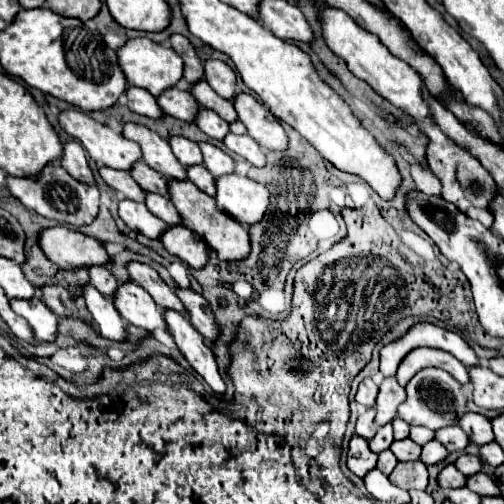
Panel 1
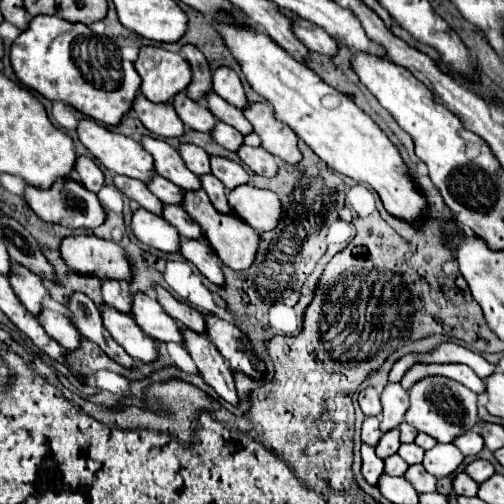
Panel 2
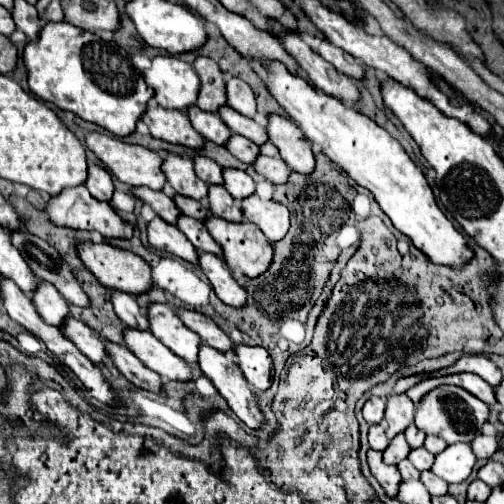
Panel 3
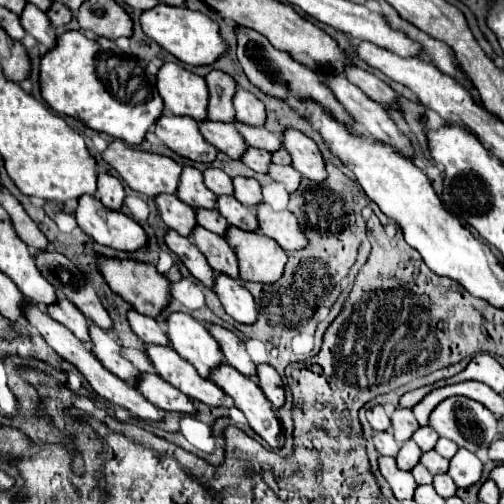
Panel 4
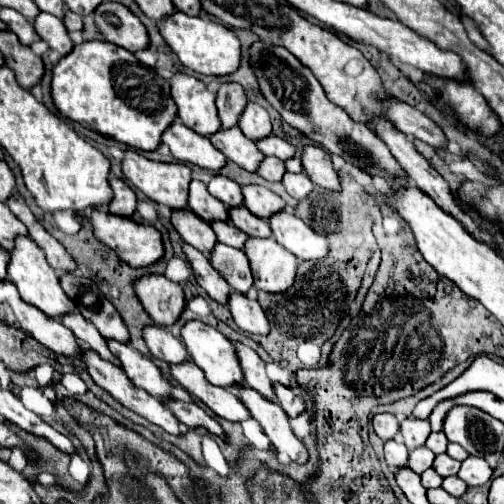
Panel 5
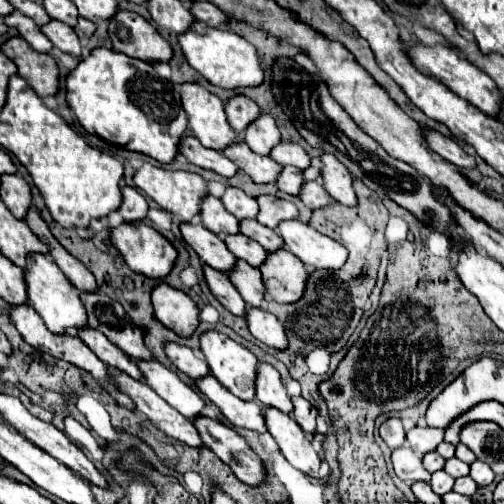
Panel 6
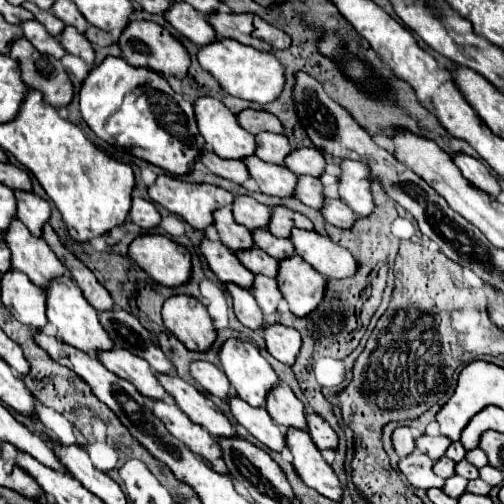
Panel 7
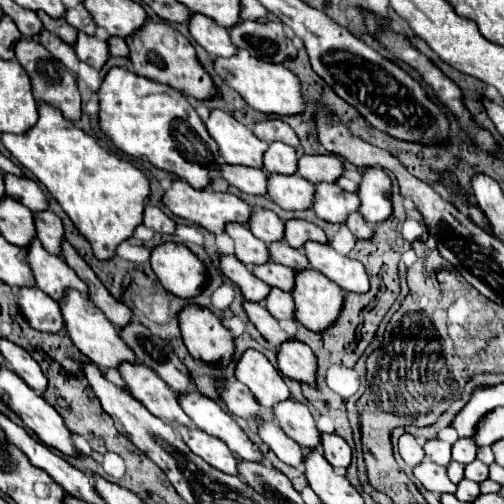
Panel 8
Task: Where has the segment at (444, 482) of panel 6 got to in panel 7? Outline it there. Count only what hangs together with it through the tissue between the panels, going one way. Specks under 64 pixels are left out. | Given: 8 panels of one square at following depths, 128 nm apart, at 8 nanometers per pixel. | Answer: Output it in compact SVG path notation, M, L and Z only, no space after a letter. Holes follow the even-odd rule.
M452 476L446 480L446 486L442 490L452 498L460 498L466 492L466 486L468 486L468 480L464 480L462 476Z

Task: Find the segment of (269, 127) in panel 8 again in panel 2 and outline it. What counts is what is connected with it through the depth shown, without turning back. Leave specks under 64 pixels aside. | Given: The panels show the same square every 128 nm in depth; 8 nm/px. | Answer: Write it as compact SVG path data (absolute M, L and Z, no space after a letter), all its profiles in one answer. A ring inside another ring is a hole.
M188 44L188 46L182 48L182 52L184 52L184 56L190 62L192 72L194 72L194 78L192 78L186 94L192 100L198 102L198 100L202 100L212 90L212 70L208 66L208 60L204 58L204 54L196 46Z

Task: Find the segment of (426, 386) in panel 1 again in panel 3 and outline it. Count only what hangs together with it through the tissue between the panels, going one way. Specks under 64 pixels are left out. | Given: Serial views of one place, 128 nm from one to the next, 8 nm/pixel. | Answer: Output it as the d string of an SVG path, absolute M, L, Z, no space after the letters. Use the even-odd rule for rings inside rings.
M440 386L432 390L416 408L416 420L414 424L424 430L426 434L434 434L444 438L448 444L466 442L470 444L480 432L482 424L488 420L490 408L482 400L476 400L476 396L468 394L464 388L458 386Z

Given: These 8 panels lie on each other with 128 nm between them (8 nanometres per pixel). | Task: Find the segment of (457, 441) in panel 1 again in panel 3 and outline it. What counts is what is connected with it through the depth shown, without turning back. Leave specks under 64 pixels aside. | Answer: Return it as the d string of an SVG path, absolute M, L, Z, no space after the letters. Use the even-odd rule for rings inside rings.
M480 434L480 436L476 436L476 440L470 446L478 458L490 458L498 450L498 440Z

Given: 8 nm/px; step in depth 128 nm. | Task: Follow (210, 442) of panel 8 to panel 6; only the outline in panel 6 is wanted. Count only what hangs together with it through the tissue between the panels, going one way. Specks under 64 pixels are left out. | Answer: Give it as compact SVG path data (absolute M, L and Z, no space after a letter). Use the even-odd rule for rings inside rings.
M118 374L118 376L114 376L114 380L124 394L132 396L136 408L142 414L146 414L148 420L152 424L156 424L162 432L166 432L168 436L172 436L172 438L176 438L182 444L188 444L192 448L202 446L202 440L200 440L196 426L188 418L180 416L180 412L176 412L170 404L166 404L148 384L132 380L126 374Z

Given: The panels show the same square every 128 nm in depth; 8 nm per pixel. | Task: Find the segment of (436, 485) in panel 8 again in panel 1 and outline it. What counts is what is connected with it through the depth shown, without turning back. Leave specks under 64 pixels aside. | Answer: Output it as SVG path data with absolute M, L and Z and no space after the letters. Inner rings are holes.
M368 408L364 414L358 416L358 422L356 422L356 434L358 436L362 436L366 440L372 440L372 436L376 434L374 416L376 416L376 410L374 408Z

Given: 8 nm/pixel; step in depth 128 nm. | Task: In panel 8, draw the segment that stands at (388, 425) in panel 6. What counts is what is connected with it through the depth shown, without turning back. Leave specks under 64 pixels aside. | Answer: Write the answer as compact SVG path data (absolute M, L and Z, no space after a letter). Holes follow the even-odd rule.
M402 434L402 436L400 436L398 450L400 450L402 460L404 460L408 466L420 464L420 462L424 460L424 450L422 450L422 446L416 442L416 438L414 438L412 434Z

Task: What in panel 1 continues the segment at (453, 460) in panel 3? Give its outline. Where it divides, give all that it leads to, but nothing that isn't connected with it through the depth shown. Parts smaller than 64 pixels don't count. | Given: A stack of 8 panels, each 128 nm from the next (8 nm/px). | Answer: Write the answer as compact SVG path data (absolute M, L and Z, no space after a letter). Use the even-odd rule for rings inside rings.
M432 440L432 442L428 442L428 444L422 448L420 460L422 460L426 466L434 466L434 464L438 464L438 462L444 462L444 458L446 458L448 454L450 454L450 452L448 452L438 440Z

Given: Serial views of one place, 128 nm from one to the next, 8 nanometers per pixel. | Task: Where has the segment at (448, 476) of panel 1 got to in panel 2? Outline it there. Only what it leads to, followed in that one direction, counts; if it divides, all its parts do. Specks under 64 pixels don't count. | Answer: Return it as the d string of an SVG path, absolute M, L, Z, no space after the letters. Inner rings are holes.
M460 472L454 478L454 490L460 496L476 496L478 494L478 484L466 472Z

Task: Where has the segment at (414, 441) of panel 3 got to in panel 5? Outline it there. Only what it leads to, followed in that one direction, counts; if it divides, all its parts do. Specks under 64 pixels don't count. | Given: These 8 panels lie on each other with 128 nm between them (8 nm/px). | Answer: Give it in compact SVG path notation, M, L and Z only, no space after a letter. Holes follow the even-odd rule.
M432 432L426 440L426 446L434 452L434 454L442 454L446 452L446 446L448 446L448 438L444 436L444 432Z

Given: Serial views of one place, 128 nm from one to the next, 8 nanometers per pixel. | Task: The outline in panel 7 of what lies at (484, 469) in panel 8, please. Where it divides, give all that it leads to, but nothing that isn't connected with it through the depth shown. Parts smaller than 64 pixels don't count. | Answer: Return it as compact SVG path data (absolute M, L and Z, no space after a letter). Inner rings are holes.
M460 460L460 462L456 464L456 474L458 474L458 476L464 476L464 478L468 478L468 480L478 478L478 470L476 470L468 460Z

